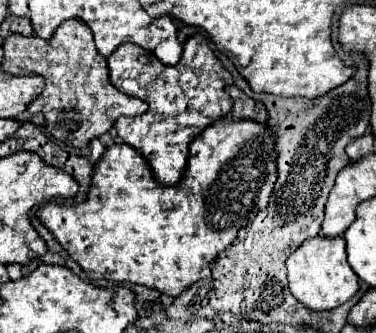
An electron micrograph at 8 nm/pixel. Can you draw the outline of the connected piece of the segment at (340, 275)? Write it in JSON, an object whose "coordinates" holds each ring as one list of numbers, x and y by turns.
{"coordinates":[[316,236,304,242,296,252,286,260,288,268,288,286,292,296,310,310,332,310,350,300,358,292,358,276,346,260,344,238,322,238]]}

